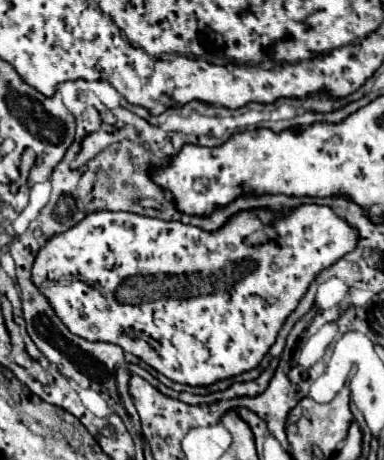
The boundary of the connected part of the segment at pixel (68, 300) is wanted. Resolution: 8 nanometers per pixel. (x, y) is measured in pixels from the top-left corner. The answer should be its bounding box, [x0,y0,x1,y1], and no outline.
[31,204,357,386]

